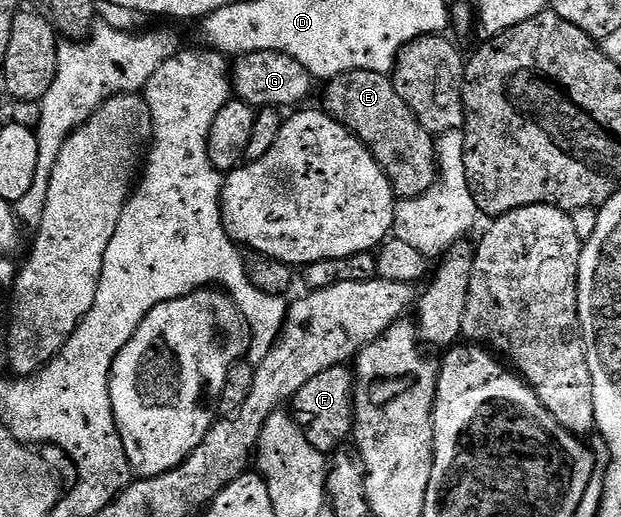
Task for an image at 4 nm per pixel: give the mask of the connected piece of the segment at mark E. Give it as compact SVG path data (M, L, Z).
M347 71L327 80L323 110L357 135L386 173L397 200L422 197L436 184L436 139L414 117L410 105L398 97L391 78L373 71Z

